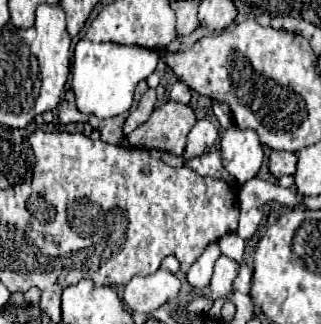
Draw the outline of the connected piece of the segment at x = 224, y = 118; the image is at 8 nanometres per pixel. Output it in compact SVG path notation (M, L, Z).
M213 102L213 114L217 116L221 128L233 126L233 122L231 122L231 110L229 110L227 104L223 104L223 102Z

